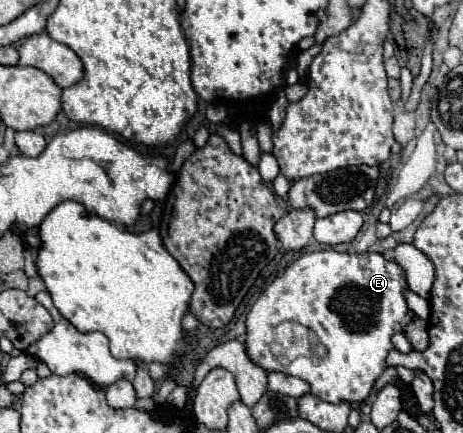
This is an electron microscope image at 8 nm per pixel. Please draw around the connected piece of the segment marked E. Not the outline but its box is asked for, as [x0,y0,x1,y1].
[246,250,414,402]

